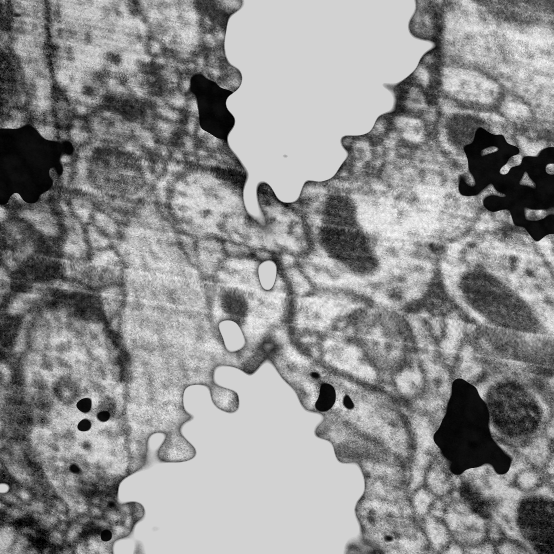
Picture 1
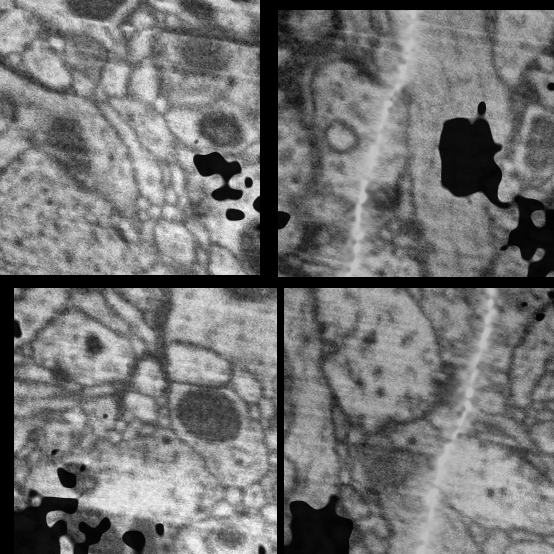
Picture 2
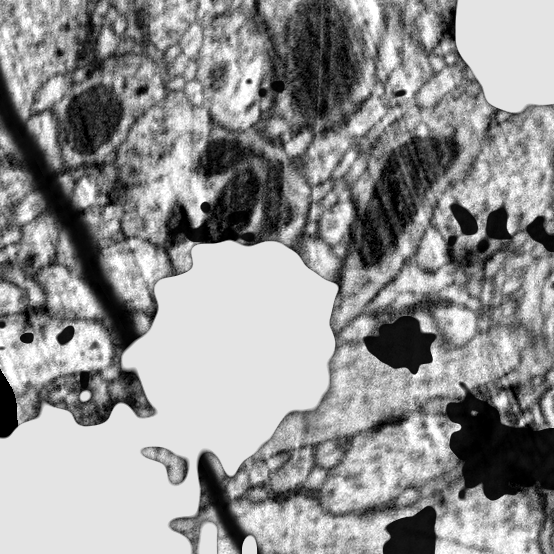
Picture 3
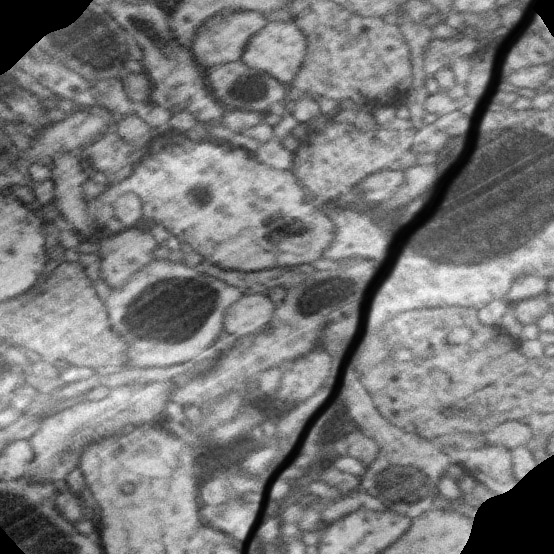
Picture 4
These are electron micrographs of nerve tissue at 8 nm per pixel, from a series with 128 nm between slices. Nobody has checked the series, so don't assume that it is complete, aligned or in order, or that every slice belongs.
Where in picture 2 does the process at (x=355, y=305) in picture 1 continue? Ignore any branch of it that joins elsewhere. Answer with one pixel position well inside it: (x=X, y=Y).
(x=11, y=31)

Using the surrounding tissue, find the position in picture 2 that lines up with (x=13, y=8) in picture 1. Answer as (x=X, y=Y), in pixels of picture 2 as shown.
(x=293, y=305)

